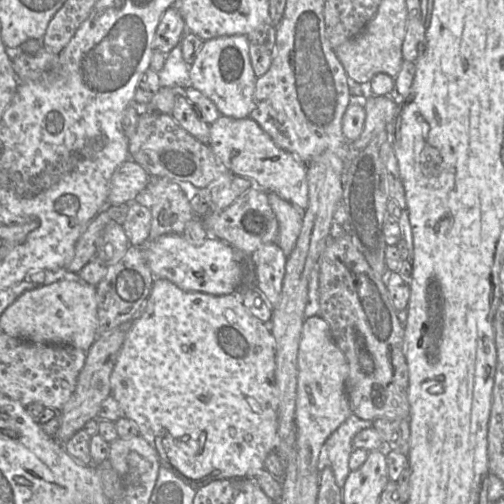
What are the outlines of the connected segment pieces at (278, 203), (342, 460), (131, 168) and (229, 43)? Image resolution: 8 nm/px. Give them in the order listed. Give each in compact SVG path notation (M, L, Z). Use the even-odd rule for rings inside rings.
M266 192L269 205L278 222L278 236L276 245L288 257L295 247L302 227L304 210L301 210L274 192Z
M353 412L328 437L324 443L319 457L319 469L328 465L340 489L343 488L350 473L349 459L353 451L354 436L361 430L372 427L373 422L363 420Z
M127 159L114 171L109 187L110 205L129 205L147 188L150 175L135 161Z
M222 36L204 41L189 67L189 75L190 86L209 98L222 116L234 119L249 117L257 78L251 65L246 36Z

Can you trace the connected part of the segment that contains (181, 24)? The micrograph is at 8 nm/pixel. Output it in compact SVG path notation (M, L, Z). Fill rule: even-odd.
M176 6L169 7L157 26L153 50L169 54L184 37L185 22Z

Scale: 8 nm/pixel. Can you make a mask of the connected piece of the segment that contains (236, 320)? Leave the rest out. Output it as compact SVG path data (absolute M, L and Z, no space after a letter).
M154 279L151 293L138 316L133 319L110 375L111 395L118 402L122 416L133 420L142 436L153 447L166 467L194 490L214 480L254 478L264 469L267 455L276 449L279 397L275 382L275 342L270 323L263 323L243 306L238 293L213 296L201 292L186 292L166 279Z

